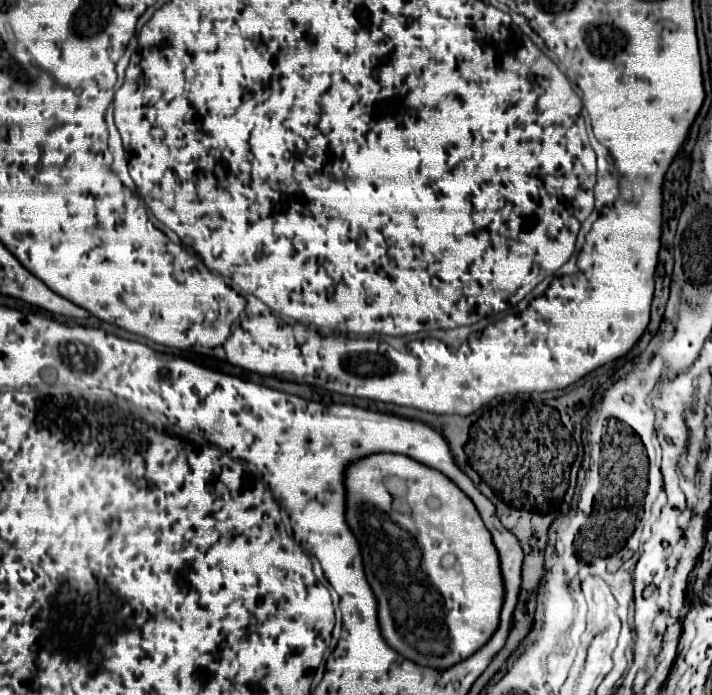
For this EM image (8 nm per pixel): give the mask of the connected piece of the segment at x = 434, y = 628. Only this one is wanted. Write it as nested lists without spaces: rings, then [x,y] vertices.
[[[399,454],[359,460],[347,470],[345,488],[347,522],[361,544],[365,574],[379,602],[379,622],[387,644],[407,660],[439,670],[451,668],[487,644],[499,626],[503,582],[491,534],[471,500],[441,472]]]

